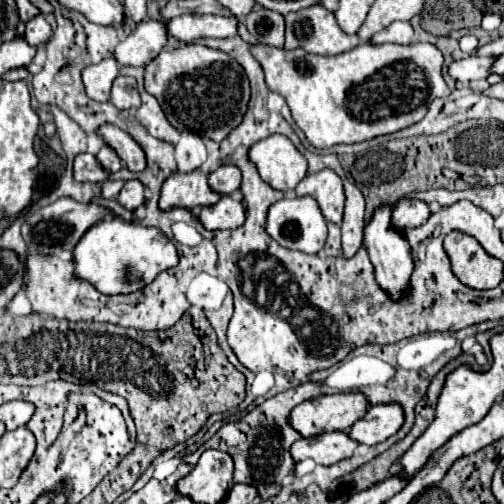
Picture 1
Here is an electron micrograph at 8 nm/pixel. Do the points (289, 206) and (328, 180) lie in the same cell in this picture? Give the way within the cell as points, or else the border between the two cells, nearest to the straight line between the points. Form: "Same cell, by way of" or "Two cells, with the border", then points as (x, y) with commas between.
Two cells, with the border (293, 194), (296, 197), (313, 197), (318, 202), (320, 211), (327, 222)

